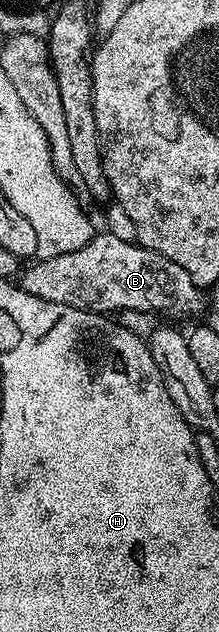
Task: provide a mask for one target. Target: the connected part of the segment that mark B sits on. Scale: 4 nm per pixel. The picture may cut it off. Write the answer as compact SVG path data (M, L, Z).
M105 230L91 236L80 250L38 258L34 262L31 268L21 269L20 287L28 294L60 306L86 308L89 312L103 314L136 310L151 314L167 312L170 316L190 316L202 308L203 289L194 285L188 270L164 258L164 254L156 254L156 250L121 240Z

